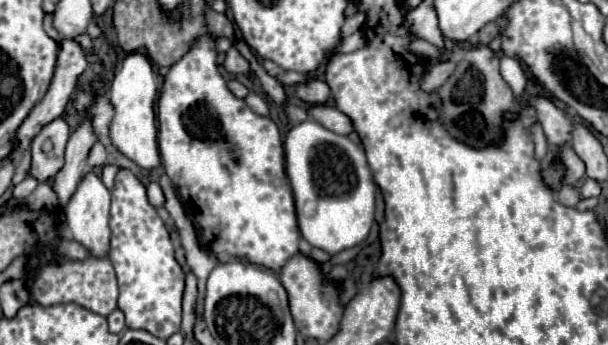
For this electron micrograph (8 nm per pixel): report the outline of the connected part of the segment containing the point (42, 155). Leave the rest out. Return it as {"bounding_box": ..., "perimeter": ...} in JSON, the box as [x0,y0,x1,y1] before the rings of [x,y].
{"bounding_box":[32,117,70,181],"perimeter":[[[62,117],[42,127],[32,141],[32,177],[38,181],[50,181],[62,169],[68,137],[70,129]]]}

